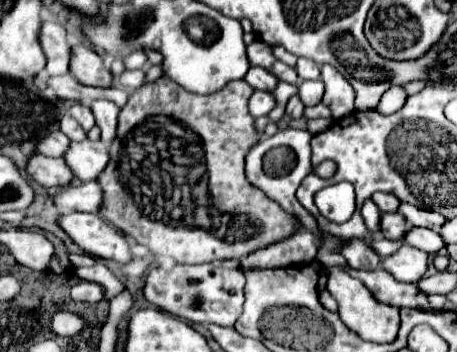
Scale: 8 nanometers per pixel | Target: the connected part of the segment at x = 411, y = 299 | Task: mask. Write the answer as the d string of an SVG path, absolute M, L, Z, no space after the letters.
M377 268L373 272L363 272L363 270L349 270L349 274L353 278L359 278L369 292L373 294L375 300L389 304L389 306L407 306L407 308L415 308L415 310L425 310L425 312L433 312L433 306L427 300L427 294L423 290L419 290L417 284L401 284L397 280L393 280L393 276L389 276L389 272Z

